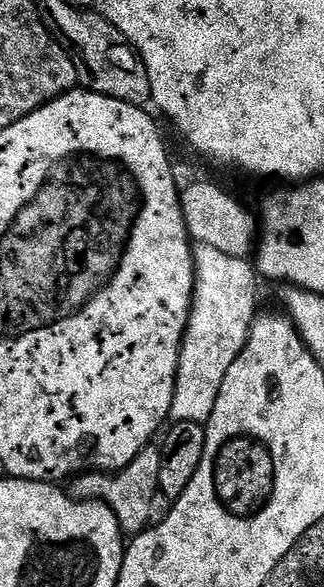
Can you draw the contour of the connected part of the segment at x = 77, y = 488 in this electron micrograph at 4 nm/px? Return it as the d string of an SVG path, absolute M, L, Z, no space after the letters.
M148 446L129 462L120 472L104 474L98 470L88 470L76 475L70 481L69 494L74 500L93 500L107 505L124 533L138 534L152 523L151 507L159 492L159 471L161 470L161 451Z

